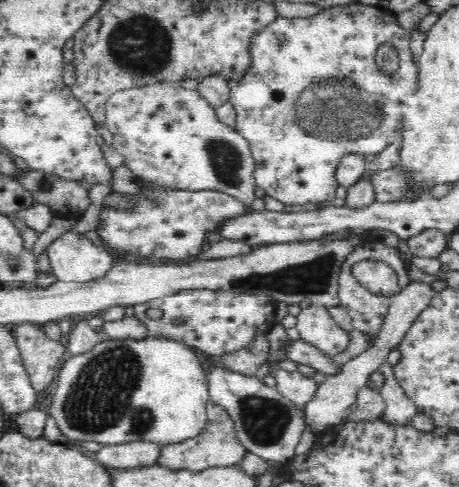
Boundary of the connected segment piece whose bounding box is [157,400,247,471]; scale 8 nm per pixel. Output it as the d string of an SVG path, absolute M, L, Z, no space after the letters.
M208 401L205 406L206 422L204 426L190 438L163 444L160 448L160 458L157 461L170 468L187 468L199 471L205 468L230 467L242 462L247 453L235 433L235 422L228 411L214 401Z

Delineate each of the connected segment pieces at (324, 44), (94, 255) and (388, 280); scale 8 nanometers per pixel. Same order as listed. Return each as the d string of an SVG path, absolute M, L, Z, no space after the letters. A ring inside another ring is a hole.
M354 2L349 5L324 9L320 11L318 16L312 16L312 18L286 18L279 16L276 22L272 22L269 27L264 28L262 32L258 32L258 35L252 40L252 67L244 76L238 78L237 86L229 88L229 102L237 111L234 127L238 133L248 140L252 156L256 161L255 185L262 188L266 195L272 196L274 200L278 200L278 202L282 202L285 205L299 205L300 207L330 205L339 186L335 179L335 172L340 159L344 155L362 153L366 155L367 159L371 159L382 152L386 146L401 140L403 132L402 112L404 112L404 106L410 100L410 96L416 92L416 75L418 75L418 72L417 64L412 62L409 50L410 33L398 28L393 16L394 13L386 8L382 9L377 6L362 5L359 2ZM384 42L388 42L395 47L400 58L398 70L389 76L380 73L374 62L376 49Z
M69 230L62 232L61 236L54 238L46 248L44 256L48 260L51 275L58 281L84 282L102 276L114 262L114 254L100 243L93 243L84 233Z
M362 259L353 262L349 266L349 273L370 292L384 298L392 299L401 290L397 273L383 261Z

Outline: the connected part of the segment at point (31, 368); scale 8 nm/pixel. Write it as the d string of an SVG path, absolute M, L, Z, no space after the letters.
M22 323L12 328L32 386L43 400L51 388L55 368L66 353L65 346L60 342L56 344L52 340L46 340L37 324Z

